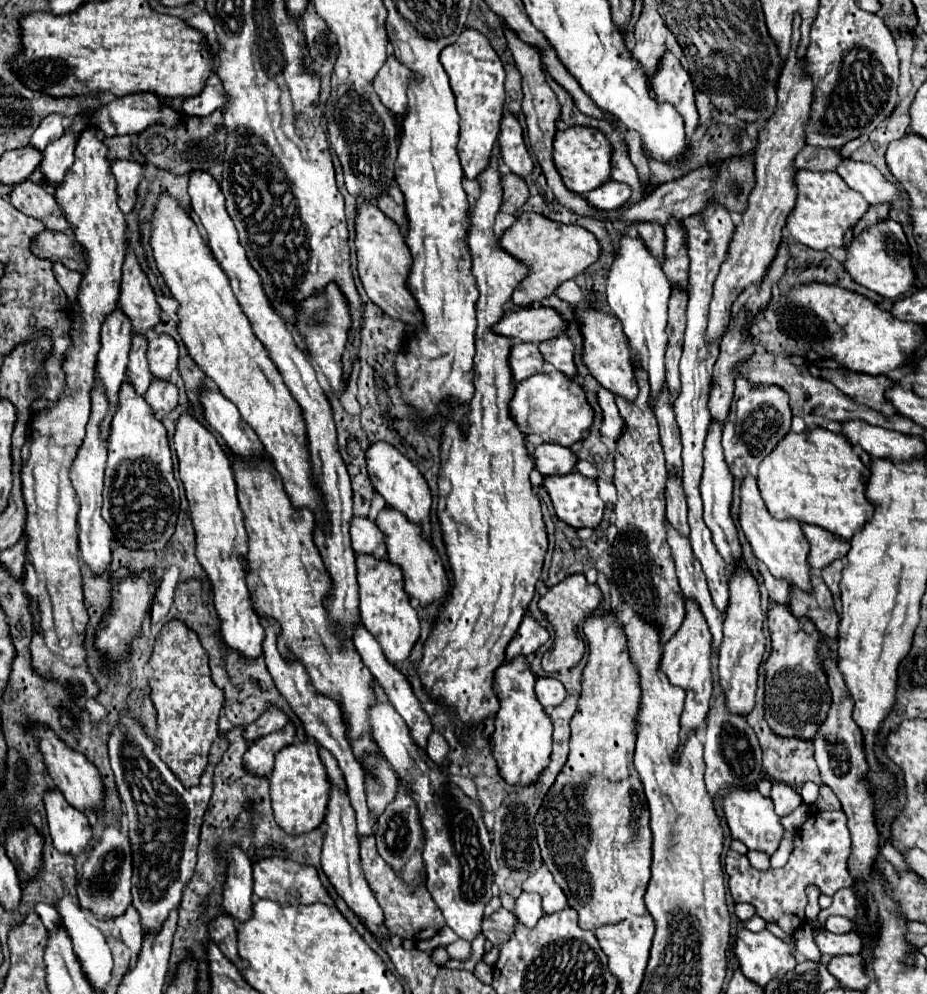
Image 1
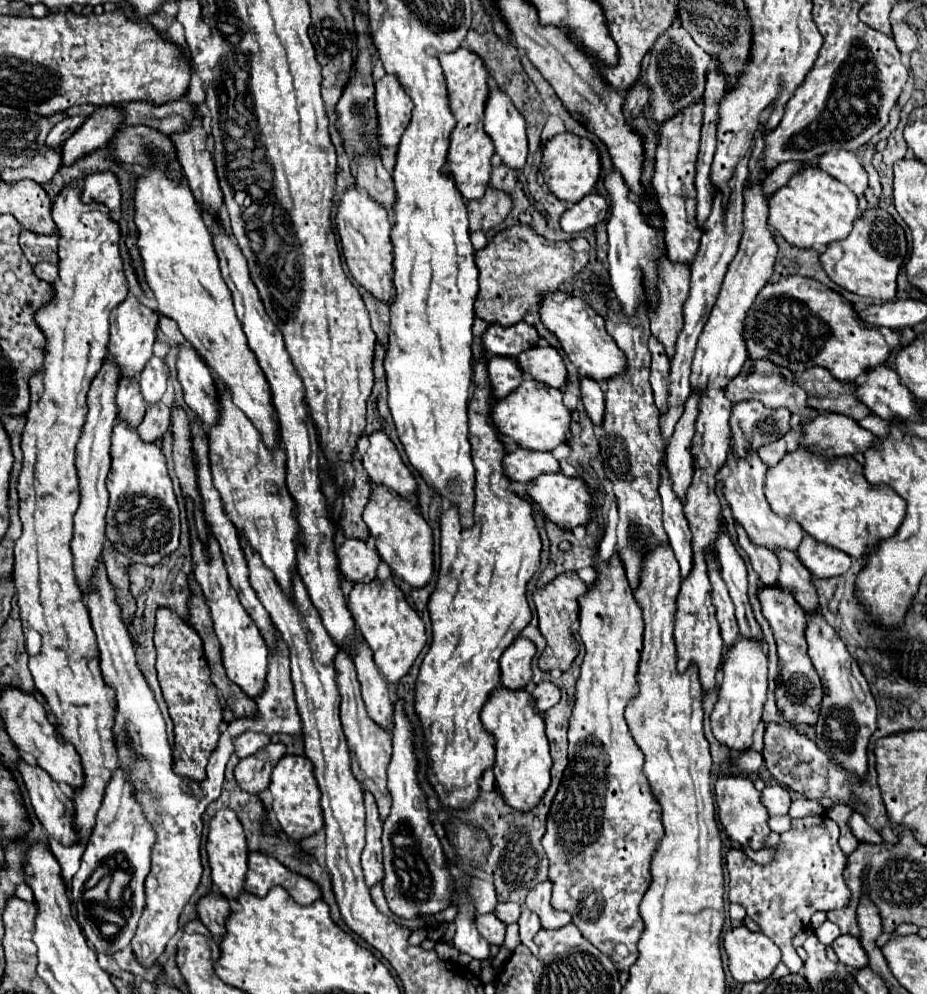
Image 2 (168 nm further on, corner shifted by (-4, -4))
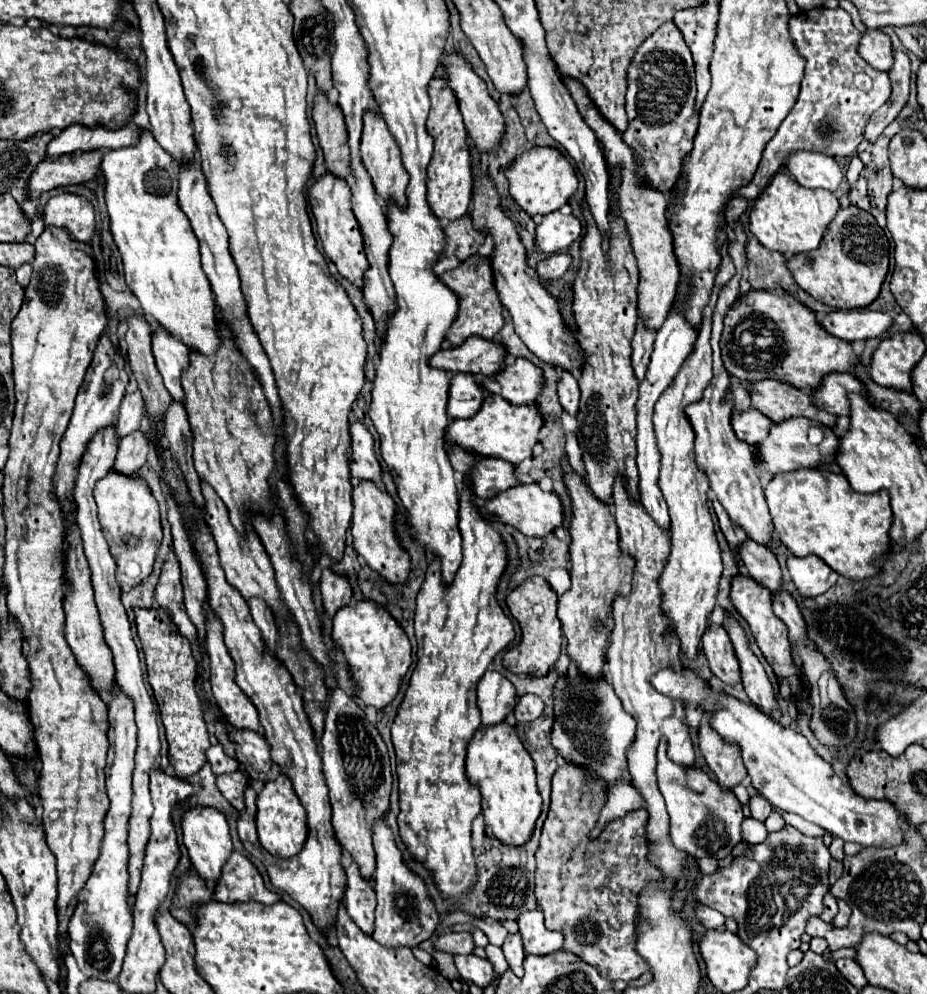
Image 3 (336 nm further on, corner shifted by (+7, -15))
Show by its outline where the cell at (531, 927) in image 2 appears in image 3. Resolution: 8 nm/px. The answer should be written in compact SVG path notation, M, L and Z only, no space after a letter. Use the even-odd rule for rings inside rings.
M519 932L517 934L509 934L507 938L505 938L505 944L503 944L503 952L505 952L505 958L507 958L507 962L509 962L509 968L515 972L515 976L523 976L523 956L525 956L525 952L523 952L523 940L521 940L521 936L519 936Z

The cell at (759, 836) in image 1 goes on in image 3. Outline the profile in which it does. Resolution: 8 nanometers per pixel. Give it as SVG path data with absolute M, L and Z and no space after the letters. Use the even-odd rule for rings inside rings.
M663 740L657 750L657 778L671 818L671 840L675 848L685 850L695 858L713 856L721 860L729 856L731 850L741 842L741 822L745 818L737 796L731 790L723 790L719 782L711 780L705 772L697 768L685 770L669 760Z

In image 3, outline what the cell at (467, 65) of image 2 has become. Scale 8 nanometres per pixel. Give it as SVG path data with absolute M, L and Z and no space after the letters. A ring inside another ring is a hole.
M445 76L433 78L427 86L429 98L431 98L431 110L427 116L427 130L435 138L435 152L431 158L431 164L427 168L427 202L437 218L457 220L463 214L467 214L471 204L471 190L475 176L471 172L471 146L469 136L465 130L465 124L461 120L459 102L455 98L455 92L449 88L449 82Z

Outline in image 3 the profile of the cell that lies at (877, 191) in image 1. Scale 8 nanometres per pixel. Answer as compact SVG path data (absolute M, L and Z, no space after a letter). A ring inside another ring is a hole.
M793 152L785 168L805 188L825 188L835 192L843 180L843 172L835 158L823 156L821 152Z

